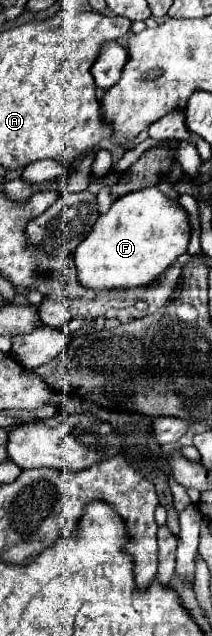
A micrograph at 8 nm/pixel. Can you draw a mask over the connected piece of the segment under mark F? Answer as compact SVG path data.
M145 187L119 197L105 215L99 215L91 233L75 251L79 283L87 289L131 289L155 281L179 255L187 253L191 221L181 203L169 199L159 187Z

